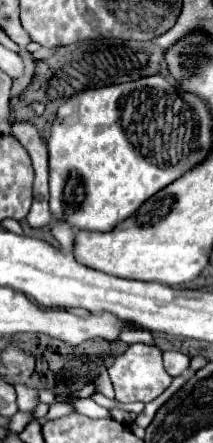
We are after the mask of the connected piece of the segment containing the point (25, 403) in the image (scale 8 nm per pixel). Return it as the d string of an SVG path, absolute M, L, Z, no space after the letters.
M16 385L16 395L18 395L18 407L22 413L30 413L34 411L34 407L40 403L38 401L38 391L24 387L24 385Z

